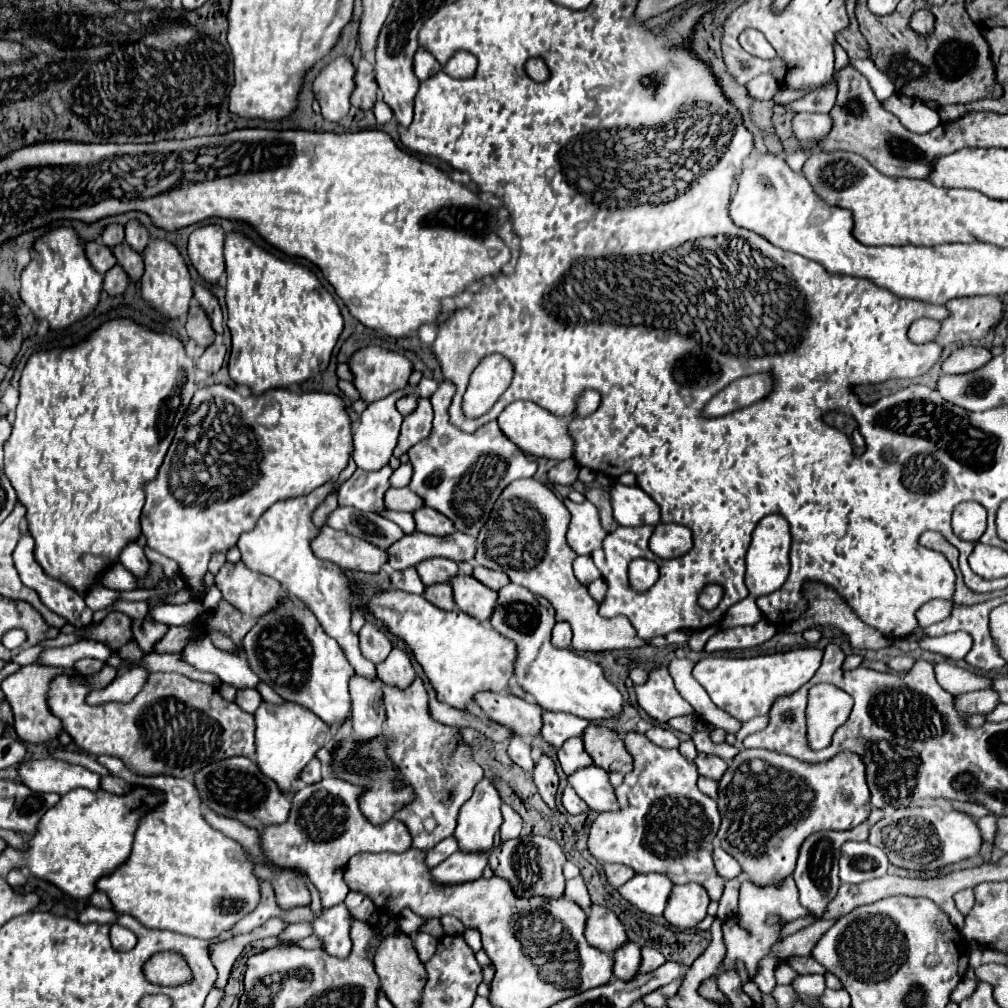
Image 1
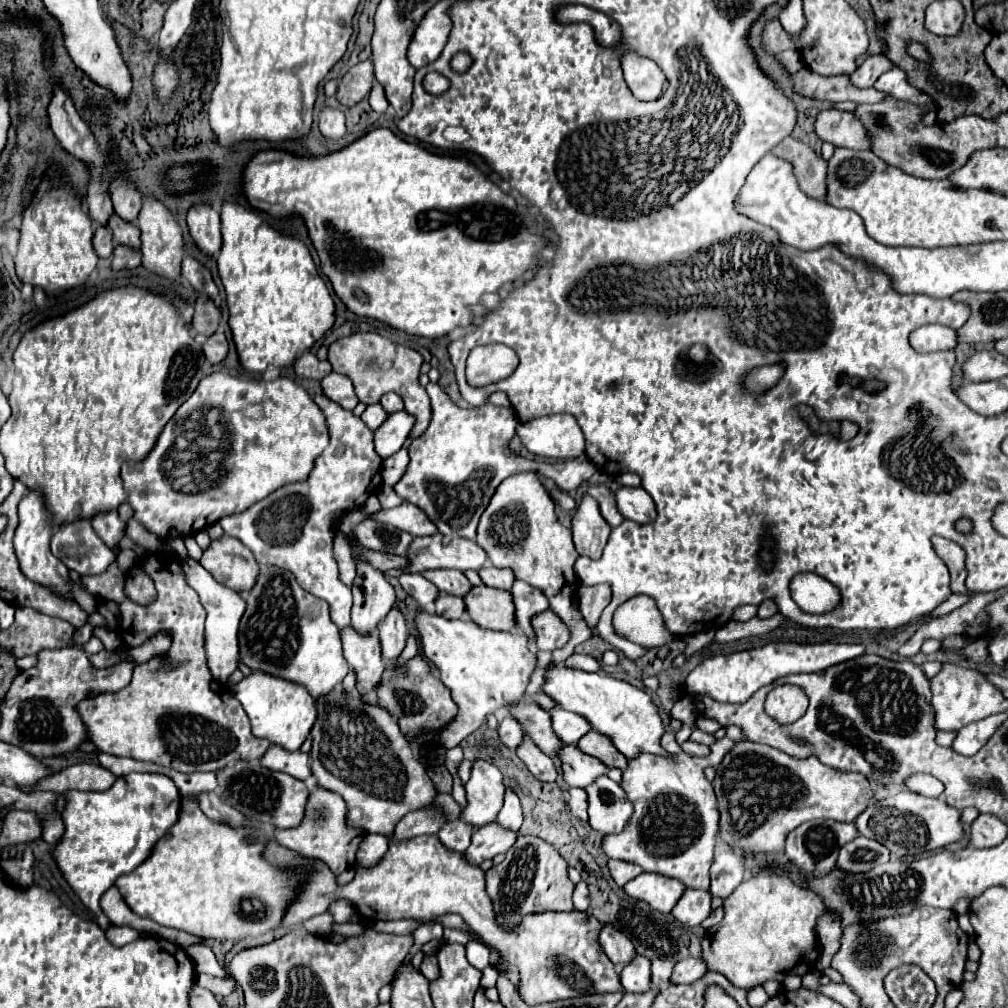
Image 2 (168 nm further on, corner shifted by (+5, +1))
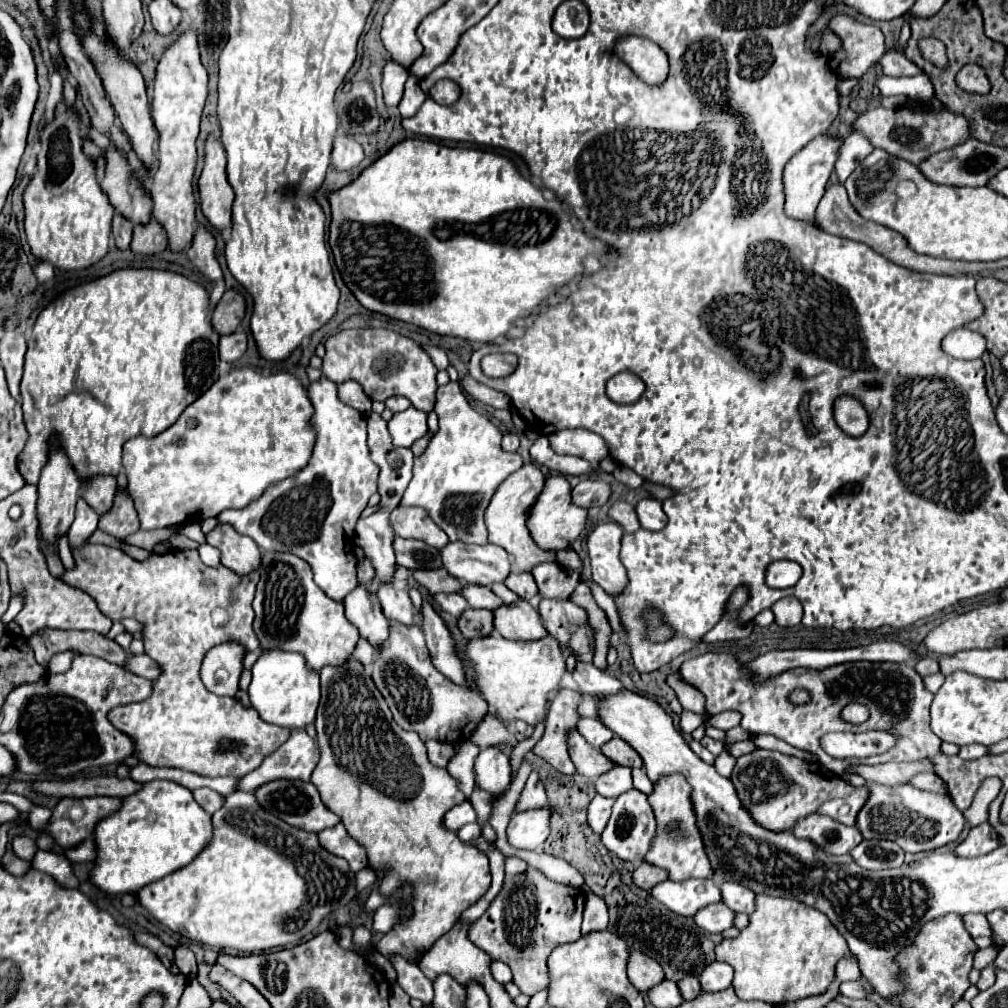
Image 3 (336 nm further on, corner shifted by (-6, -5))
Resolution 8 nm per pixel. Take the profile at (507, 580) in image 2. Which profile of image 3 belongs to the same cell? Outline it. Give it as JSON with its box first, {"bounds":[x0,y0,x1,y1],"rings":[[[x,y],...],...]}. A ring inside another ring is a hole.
{"bounds":[504,573,541,608],"rings":[[[510,573],[510,577],[506,577],[504,585],[510,591],[514,591],[518,597],[526,599],[534,608],[538,608],[541,597],[532,573]]]}

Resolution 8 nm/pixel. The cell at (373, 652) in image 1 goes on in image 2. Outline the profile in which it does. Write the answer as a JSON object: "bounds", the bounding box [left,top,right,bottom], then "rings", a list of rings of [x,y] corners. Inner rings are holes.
{"bounds":[351,547,395,633],"rings":[[[359,547],[353,549],[353,561],[357,565],[357,575],[351,585],[353,591],[353,609],[351,623],[361,633],[377,631],[379,619],[387,615],[387,609],[395,603],[395,591],[385,579],[383,571],[375,569],[371,563],[361,559]]]}

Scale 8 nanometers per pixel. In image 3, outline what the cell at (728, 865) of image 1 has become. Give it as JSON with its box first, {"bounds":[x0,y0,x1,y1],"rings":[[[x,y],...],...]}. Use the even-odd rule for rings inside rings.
{"bounds":[720,881,754,915],"rings":[[[724,881],[720,889],[722,889],[722,903],[726,903],[732,911],[746,915],[754,911],[754,893],[744,885],[738,885],[734,881]]]}

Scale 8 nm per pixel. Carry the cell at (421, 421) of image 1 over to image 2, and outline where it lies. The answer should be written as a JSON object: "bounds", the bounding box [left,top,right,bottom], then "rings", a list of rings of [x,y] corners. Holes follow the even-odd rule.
{"bounds":[327,333,431,437],"rings":[[[353,333],[353,335],[339,337],[337,341],[333,341],[329,345],[327,359],[335,373],[347,375],[353,381],[355,393],[357,393],[359,401],[363,401],[365,405],[377,403],[381,399],[381,395],[389,393],[389,391],[401,395],[405,399],[405,411],[409,411],[417,419],[417,423],[411,431],[411,437],[419,437],[429,427],[429,421],[431,421],[429,395],[427,395],[425,387],[419,385],[419,369],[423,363],[421,353],[417,353],[415,349],[411,349],[407,345],[393,343],[391,339],[381,337],[379,333]]]}

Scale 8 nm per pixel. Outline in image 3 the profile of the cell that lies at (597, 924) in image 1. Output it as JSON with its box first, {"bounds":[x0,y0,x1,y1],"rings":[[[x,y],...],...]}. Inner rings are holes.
{"bounds":[628,949,664,997],"rings":[[[632,949],[628,957],[628,979],[646,997],[646,991],[664,979],[664,973],[652,957],[646,957],[642,951]]]}

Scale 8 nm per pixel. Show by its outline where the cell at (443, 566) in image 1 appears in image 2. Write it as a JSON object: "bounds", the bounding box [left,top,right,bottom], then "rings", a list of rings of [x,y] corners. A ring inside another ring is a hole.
{"bounds":[423,571,473,597],"rings":[[[425,571],[423,577],[429,579],[431,583],[435,583],[439,587],[439,591],[447,593],[447,595],[465,597],[473,587],[461,571]]]}

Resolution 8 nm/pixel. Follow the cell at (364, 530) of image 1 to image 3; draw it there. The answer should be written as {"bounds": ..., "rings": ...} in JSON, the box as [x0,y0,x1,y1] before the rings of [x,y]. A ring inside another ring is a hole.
{"bounds":[394,539,440,569],"rings":[[[394,539],[394,551],[396,551],[396,563],[406,569],[436,569],[440,567],[438,549],[426,545],[418,539]]]}

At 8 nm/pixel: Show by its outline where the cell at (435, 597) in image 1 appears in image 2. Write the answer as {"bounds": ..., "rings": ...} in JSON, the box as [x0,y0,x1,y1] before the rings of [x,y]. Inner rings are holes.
{"bounds":[435,595,467,619],"rings":[[[439,595],[439,599],[435,601],[435,613],[445,617],[445,619],[461,619],[467,609],[465,609],[465,601],[459,597],[451,597],[451,595]]]}

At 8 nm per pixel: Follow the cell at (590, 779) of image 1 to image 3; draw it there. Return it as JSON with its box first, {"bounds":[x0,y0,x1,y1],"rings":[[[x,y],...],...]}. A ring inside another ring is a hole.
{"bounds":[602,789,656,861],"rings":[[[630,789],[630,793],[622,793],[622,797],[618,797],[614,801],[610,821],[608,821],[606,829],[602,831],[602,843],[606,845],[608,851],[612,851],[614,855],[618,855],[624,861],[642,861],[642,857],[646,855],[650,841],[654,837],[654,827],[656,827],[654,813],[652,813],[652,807],[650,807],[646,795],[636,789]]]}

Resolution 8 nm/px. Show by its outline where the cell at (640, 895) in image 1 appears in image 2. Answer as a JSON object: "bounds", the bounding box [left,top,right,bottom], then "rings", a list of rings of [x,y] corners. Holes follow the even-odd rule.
{"bounds":[623,873,685,913],"rings":[[[643,873],[629,881],[623,889],[629,897],[643,899],[657,911],[671,913],[671,909],[685,891],[685,885],[679,879],[671,879],[659,873]]]}

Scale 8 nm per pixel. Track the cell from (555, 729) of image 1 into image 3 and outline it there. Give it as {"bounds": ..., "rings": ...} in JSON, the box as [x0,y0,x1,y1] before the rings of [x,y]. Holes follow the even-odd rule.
{"bounds":[578,719,614,747],"rings":[[[578,719],[578,733],[594,747],[602,747],[604,743],[608,743],[614,733],[610,729],[606,729],[598,719]]]}

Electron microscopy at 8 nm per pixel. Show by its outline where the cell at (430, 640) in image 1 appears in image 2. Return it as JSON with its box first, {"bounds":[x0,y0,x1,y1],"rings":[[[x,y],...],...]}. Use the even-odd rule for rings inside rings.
{"bounds":[415,613,537,749],"rings":[[[419,613],[415,627],[419,631],[425,657],[435,663],[439,677],[451,689],[451,695],[459,705],[457,717],[441,733],[441,743],[447,749],[459,745],[467,735],[479,729],[487,721],[487,715],[497,709],[513,707],[523,699],[537,667],[537,655],[529,649],[527,635],[521,635],[519,631],[489,631],[469,619],[449,621],[431,613]]]}

